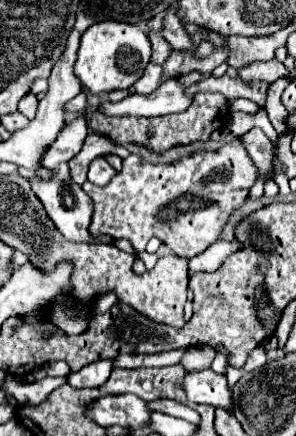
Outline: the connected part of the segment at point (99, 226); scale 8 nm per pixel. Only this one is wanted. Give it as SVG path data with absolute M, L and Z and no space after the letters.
M242 137L226 143L216 151L196 151L188 157L170 163L150 163L140 155L130 155L122 163L122 171L106 185L98 187L86 181L82 189L94 201L94 217L90 225L90 233L96 237L100 233L112 235L114 239L128 239L136 251L144 251L146 243L152 237L162 239L176 255L194 257L204 253L212 243L222 237L222 229L228 223L230 215L240 209L248 197L250 187L256 183L258 169L250 159Z

